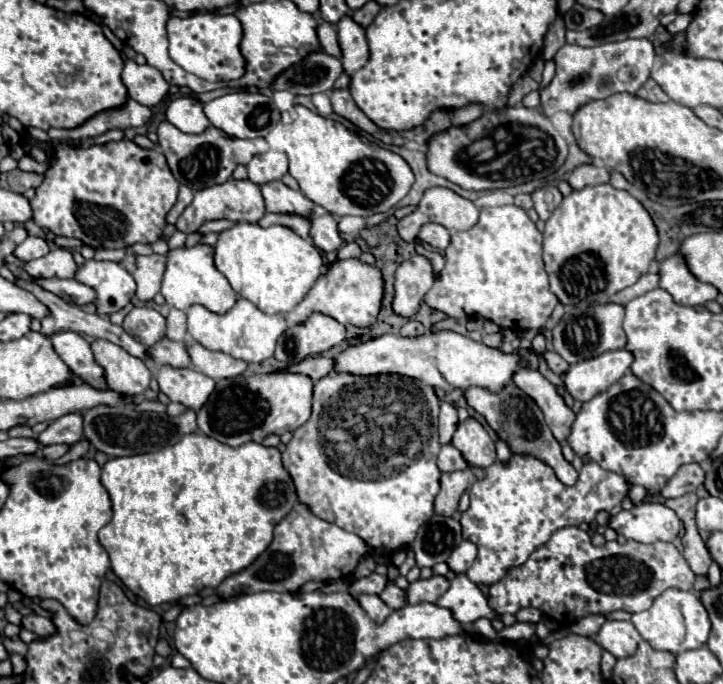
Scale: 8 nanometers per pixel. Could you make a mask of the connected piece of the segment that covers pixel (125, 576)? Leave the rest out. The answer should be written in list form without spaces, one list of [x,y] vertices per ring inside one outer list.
[[[188,433],[176,445],[168,445],[168,447],[164,447],[160,451],[154,451],[154,453],[142,453],[142,455],[132,455],[132,457],[110,459],[102,467],[102,485],[110,493],[114,515],[112,515],[112,521],[98,531],[98,541],[108,551],[110,561],[112,561],[112,569],[122,579],[122,583],[132,593],[136,593],[140,599],[144,599],[150,605],[176,603],[178,599],[182,599],[186,595],[194,595],[194,593],[202,591],[204,587],[218,587],[226,577],[230,577],[230,575],[246,569],[260,553],[264,553],[268,549],[268,545],[272,541],[274,527],[290,513],[290,509],[298,501],[292,477],[282,467],[280,451],[276,447],[264,447],[260,443],[254,443],[254,441],[244,443],[240,447],[230,447],[226,443],[216,441],[214,437],[204,435],[204,433]]]

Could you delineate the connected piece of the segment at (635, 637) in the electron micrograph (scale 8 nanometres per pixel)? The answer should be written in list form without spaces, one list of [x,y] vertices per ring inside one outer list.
[[[606,621],[598,631],[598,643],[618,659],[630,657],[640,641],[642,637],[630,621]]]

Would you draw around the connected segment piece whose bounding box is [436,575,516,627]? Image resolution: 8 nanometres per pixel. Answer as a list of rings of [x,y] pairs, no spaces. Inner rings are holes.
[[[456,575],[452,579],[450,589],[438,599],[436,605],[448,609],[452,617],[460,621],[464,627],[474,623],[480,617],[488,617],[490,620],[498,618],[506,627],[516,622],[514,615],[499,615],[490,609],[482,591],[466,575]]]

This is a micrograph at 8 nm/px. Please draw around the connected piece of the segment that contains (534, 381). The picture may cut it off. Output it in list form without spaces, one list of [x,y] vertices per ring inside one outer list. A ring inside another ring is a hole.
[[[520,369],[516,373],[514,383],[536,401],[536,405],[542,409],[546,417],[546,425],[554,433],[554,437],[564,443],[570,435],[570,427],[576,419],[574,411],[564,403],[562,395],[556,391],[556,387],[540,375],[540,371],[534,369]]]

